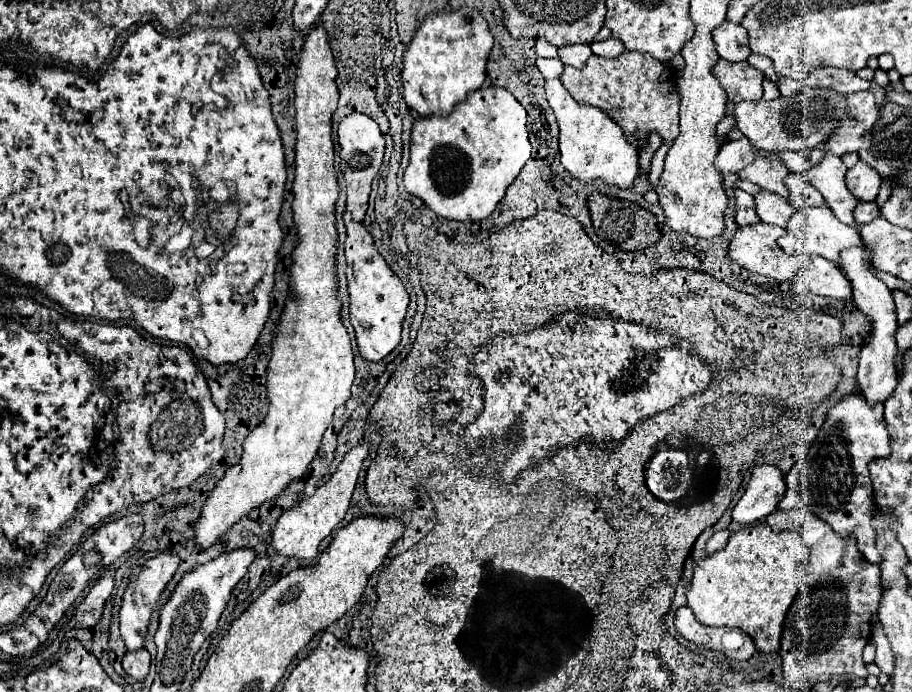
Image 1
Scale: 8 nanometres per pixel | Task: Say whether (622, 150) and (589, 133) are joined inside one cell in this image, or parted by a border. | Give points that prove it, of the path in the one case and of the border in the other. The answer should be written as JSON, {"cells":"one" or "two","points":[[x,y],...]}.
{"cells":"one","points":[[604,145]]}

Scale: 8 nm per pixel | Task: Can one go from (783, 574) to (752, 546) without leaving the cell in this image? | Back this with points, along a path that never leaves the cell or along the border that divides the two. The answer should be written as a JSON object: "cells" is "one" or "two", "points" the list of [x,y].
{"cells":"one","points":[[771,566]]}

